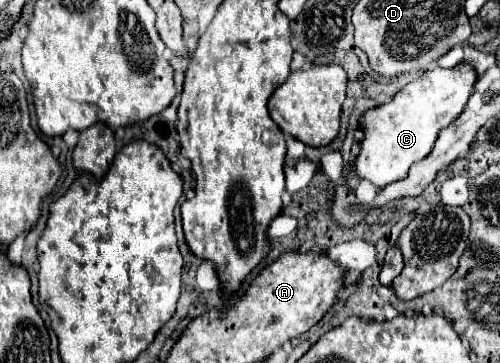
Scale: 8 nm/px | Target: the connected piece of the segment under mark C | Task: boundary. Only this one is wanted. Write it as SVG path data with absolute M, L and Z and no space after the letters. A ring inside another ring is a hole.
M461 61L451 69L437 65L413 83L405 85L389 103L369 109L361 117L365 139L361 141L361 151L355 161L359 179L367 179L375 187L383 189L387 183L407 177L409 167L417 159L429 155L439 131L461 115L475 83L477 71L467 61Z

